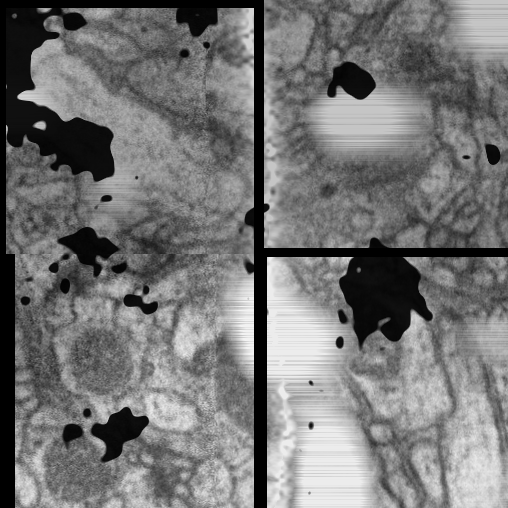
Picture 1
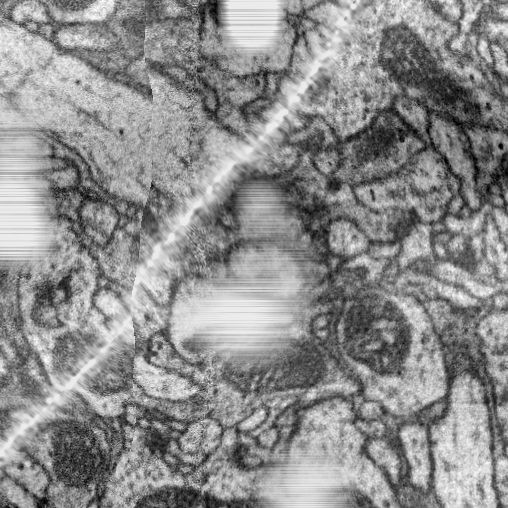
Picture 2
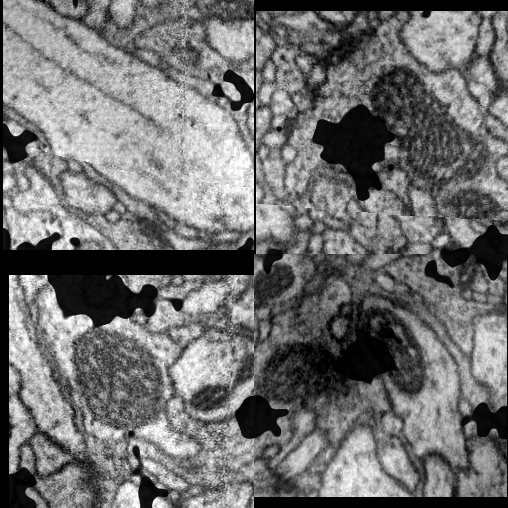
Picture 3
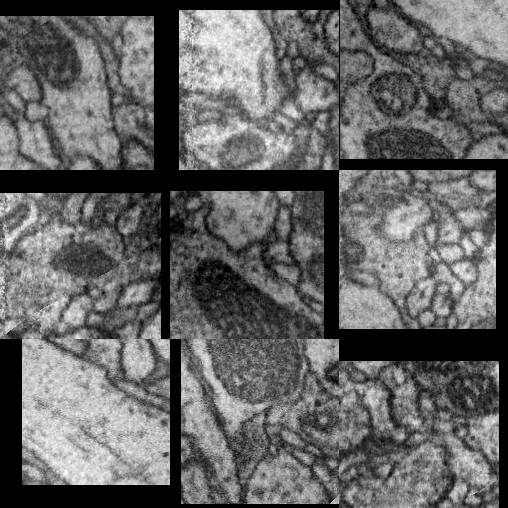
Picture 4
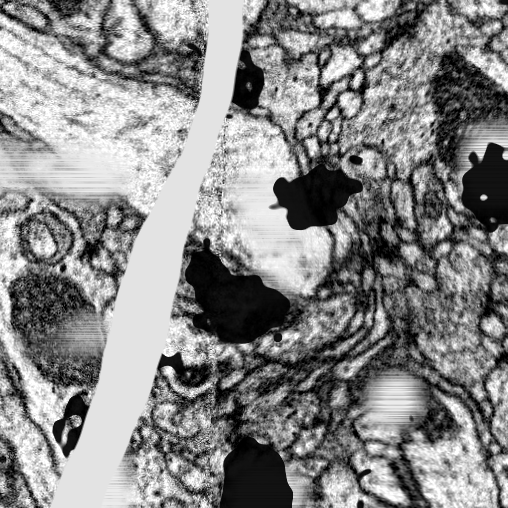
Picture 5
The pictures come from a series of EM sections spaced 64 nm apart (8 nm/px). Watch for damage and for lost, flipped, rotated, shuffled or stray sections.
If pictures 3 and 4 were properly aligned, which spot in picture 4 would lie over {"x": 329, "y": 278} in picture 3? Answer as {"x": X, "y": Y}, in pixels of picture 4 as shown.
{"x": 302, "y": 154}

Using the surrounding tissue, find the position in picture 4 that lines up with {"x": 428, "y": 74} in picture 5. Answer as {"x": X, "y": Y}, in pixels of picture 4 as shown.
{"x": 197, "y": 283}

